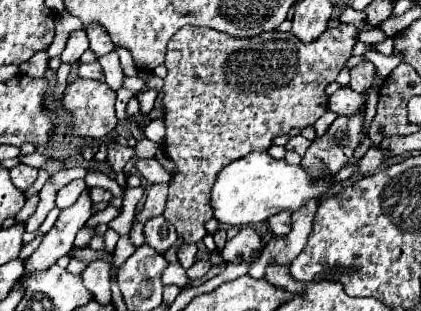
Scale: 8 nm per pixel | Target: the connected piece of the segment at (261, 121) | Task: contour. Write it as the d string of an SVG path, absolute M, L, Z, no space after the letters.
M185 25L183 29L179 29L169 45L167 45L167 57L165 57L165 67L167 67L167 77L163 79L165 81L165 97L163 97L163 121L165 121L165 127L167 127L167 133L165 133L165 141L163 141L163 149L165 149L165 155L175 163L175 175L171 177L169 181L169 197L167 197L167 207L163 211L163 217L167 221L171 221L177 229L179 235L185 237L187 243L197 243L205 237L205 223L209 219L213 219L213 213L211 213L211 205L207 205L207 197L211 195L211 185L215 183L215 177L219 175L219 169L227 167L231 161L237 161L239 157L245 157L247 153L253 153L253 151L269 151L273 147L273 141L281 135L289 135L289 131L293 127L307 127L307 125L313 125L325 111L327 111L327 95L325 95L325 85L335 81L335 77L339 75L339 71L345 67L345 61L351 57L351 49L357 41L357 27L355 25L339 25L337 29L327 29L325 33L321 33L321 37L315 39L315 43L303 43L301 39L297 39L291 31L283 33L283 31L269 31L269 33L261 33L259 37L251 37L251 39L235 39L235 37L227 37L225 33L219 33L215 29L207 29L207 27L193 27L193 25Z

